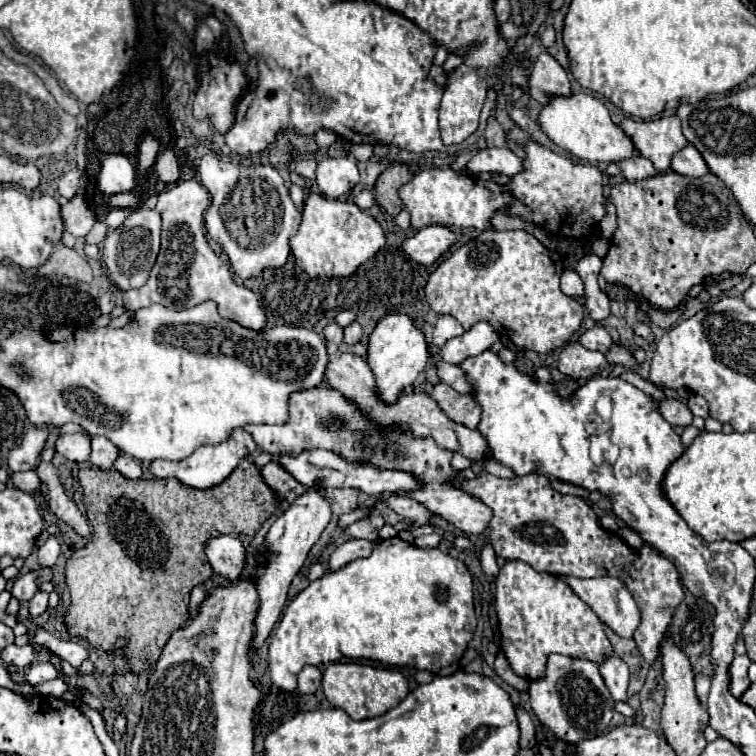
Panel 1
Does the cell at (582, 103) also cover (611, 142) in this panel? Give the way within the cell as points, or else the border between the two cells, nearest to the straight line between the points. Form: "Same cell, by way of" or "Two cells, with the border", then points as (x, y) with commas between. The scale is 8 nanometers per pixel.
Same cell, by way of (602, 138)

